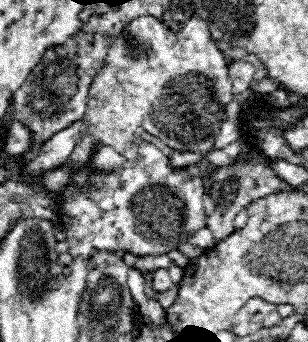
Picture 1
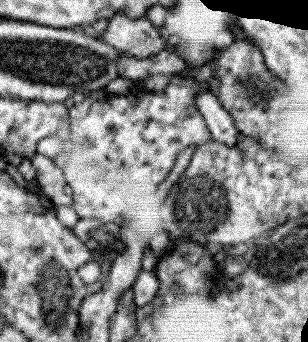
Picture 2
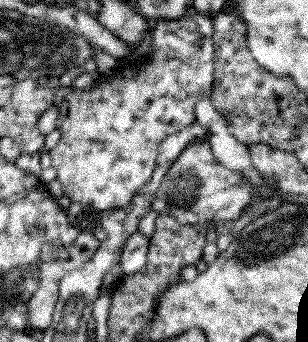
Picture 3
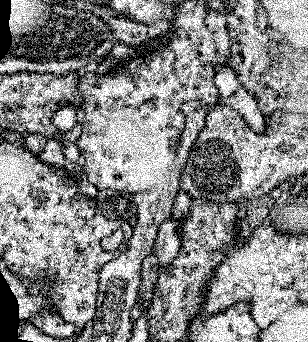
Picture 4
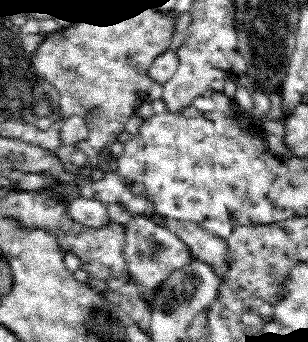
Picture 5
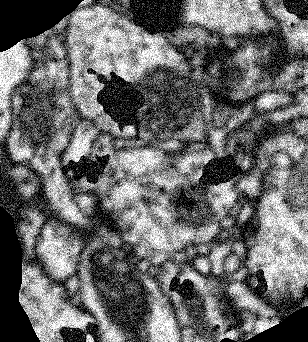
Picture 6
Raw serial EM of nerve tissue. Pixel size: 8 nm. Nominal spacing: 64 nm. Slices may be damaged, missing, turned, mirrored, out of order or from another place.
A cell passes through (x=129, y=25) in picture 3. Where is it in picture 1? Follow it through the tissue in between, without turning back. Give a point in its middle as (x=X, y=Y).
(x=13, y=200)

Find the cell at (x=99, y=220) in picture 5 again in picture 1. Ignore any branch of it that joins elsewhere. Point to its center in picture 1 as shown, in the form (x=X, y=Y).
(x=297, y=175)

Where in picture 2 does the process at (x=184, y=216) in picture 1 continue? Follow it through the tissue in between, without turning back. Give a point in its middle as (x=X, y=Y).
(x=125, y=147)

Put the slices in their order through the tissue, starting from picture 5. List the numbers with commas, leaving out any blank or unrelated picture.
5, 3, 4, 2, 6, 1

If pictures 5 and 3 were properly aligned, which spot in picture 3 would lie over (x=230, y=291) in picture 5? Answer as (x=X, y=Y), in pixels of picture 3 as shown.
(x=240, y=120)

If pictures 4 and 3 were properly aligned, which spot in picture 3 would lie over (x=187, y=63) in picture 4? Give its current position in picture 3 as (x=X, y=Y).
(x=167, y=84)

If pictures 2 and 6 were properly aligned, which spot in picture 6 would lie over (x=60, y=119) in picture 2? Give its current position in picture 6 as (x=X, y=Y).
(x=168, y=266)

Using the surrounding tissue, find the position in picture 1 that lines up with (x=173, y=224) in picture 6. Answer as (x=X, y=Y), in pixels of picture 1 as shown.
(x=131, y=220)

